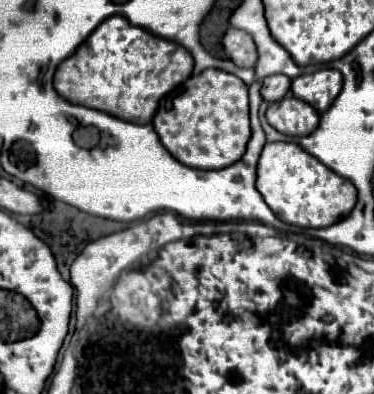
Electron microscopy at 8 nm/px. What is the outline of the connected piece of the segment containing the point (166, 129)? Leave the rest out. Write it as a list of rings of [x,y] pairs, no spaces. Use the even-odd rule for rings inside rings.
[[[205,69],[163,97],[153,117],[153,127],[177,161],[197,169],[229,167],[243,157],[251,137],[247,85],[227,71]]]

